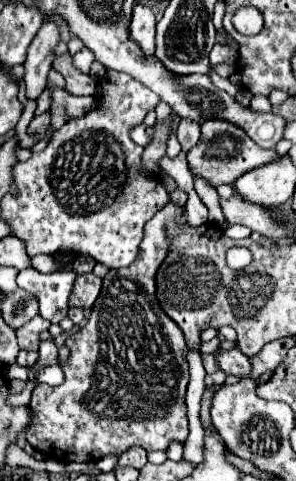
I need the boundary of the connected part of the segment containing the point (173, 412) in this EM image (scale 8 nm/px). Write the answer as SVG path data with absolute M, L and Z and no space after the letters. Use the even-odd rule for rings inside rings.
M169 203L163 207L147 225L145 237L141 241L141 249L137 259L129 267L111 269L103 279L101 295L97 297L91 317L87 325L69 335L65 345L69 347L69 359L65 363L65 381L59 387L51 387L45 383L37 383L31 395L29 407L33 409L33 421L27 425L27 441L47 459L55 459L61 463L71 461L97 461L105 455L121 455L129 447L137 445L145 451L167 451L171 441L185 443L189 435L187 425L187 409L185 409L185 391L189 383L189 363L187 363L187 347L181 335L181 329L161 311L155 297L155 273L163 263L169 247L169 239L165 235L165 221L177 219L185 221L185 207L177 207ZM99 331L113 331L113 361L103 361L103 373L97 371L97 363L101 361L99 349Z

